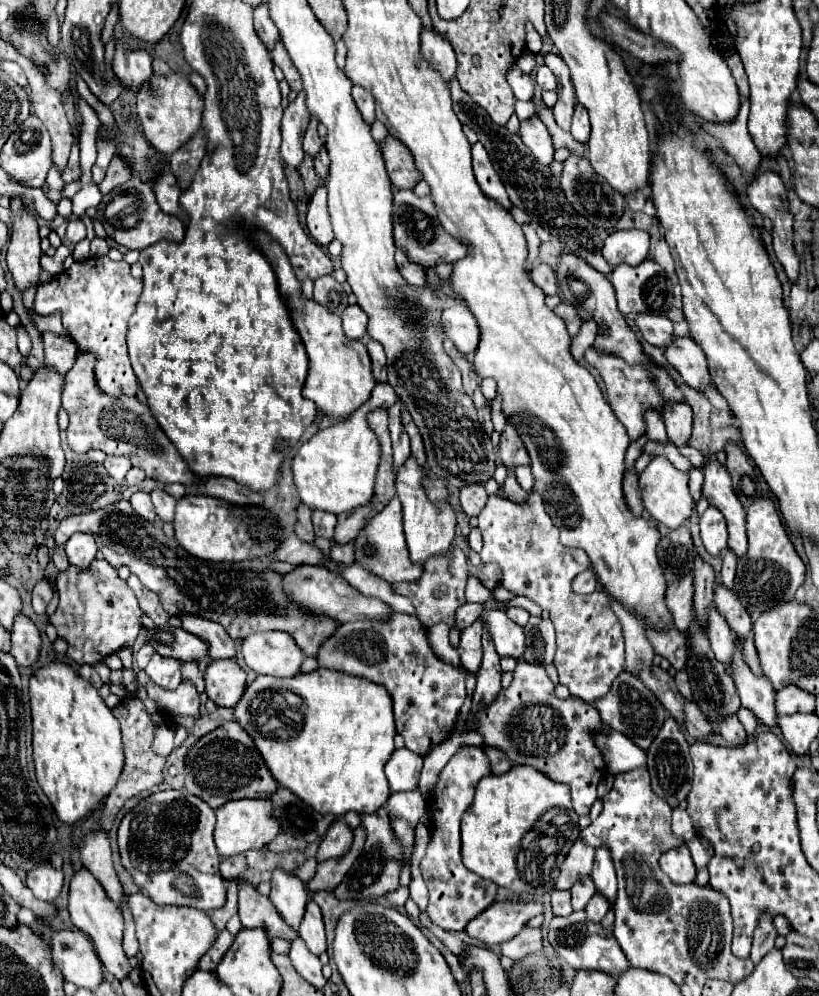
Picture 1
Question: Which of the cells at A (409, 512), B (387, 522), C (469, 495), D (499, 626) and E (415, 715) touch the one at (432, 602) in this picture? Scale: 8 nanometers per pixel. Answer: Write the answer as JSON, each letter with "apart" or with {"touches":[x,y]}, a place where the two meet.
{"A":{"touches":[438,555]},"B":{"touches":[413,581]},"C":"apart","D":"apart","E":{"touches":[420,622]}}

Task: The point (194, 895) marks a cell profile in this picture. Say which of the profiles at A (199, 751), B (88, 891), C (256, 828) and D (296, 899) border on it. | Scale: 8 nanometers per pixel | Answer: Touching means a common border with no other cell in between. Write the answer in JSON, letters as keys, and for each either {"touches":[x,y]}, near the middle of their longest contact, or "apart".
{"A":{"touches":[198,797]},"B":"apart","C":{"touches":[213,835]},"D":"apart"}

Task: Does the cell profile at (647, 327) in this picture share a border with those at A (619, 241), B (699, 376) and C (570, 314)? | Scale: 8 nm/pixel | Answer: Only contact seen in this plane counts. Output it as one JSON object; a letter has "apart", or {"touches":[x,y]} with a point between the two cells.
{"A":"apart","B":{"touches":[669,343]},"C":"apart"}

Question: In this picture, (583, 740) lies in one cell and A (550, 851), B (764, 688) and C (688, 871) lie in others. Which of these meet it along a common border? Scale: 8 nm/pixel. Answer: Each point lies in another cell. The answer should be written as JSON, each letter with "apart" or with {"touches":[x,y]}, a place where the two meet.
{"A":{"touches":[552,781]},"B":"apart","C":"apart"}

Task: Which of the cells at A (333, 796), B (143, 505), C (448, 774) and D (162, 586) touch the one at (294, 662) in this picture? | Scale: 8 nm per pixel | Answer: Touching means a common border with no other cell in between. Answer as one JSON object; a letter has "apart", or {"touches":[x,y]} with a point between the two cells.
{"A":{"touches":[278,676]},"B":"apart","C":"apart","D":{"touches":[285,632]}}

